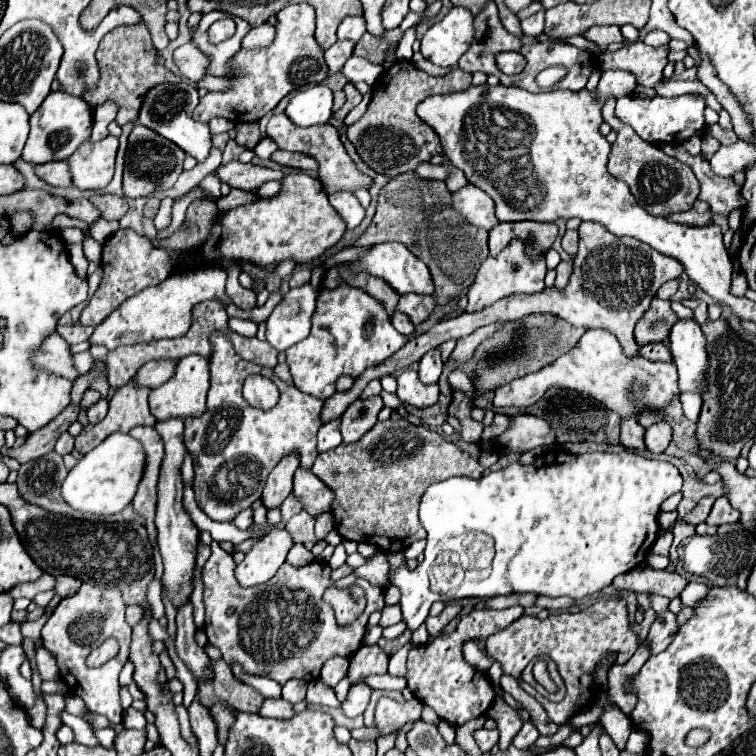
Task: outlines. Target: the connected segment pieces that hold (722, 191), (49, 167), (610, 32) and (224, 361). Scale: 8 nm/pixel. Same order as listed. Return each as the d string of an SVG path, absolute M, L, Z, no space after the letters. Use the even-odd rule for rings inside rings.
M660 145L660 149L692 167L696 179L702 185L698 199L706 201L712 211L728 215L734 207L744 207L744 199L740 197L740 187L732 179L724 179L716 175L710 169L710 163L702 159L702 155L694 157L682 145Z
M66 161L42 163L42 165L36 165L34 169L36 169L36 175L52 187L68 187L72 183L72 177L68 175Z
M604 25L604 27L592 27L592 31L588 31L588 35L584 35L586 39L594 41L602 51L606 49L606 45L610 43L622 43L624 47L630 45L630 41L622 35L618 25Z
M212 335L212 379L208 391L208 409L200 417L184 419L184 445L194 459L194 493L200 509L214 521L232 521L240 511L248 509L262 495L266 477L278 459L296 451L306 467L312 467L316 449L316 431L320 423L320 407L324 401L288 387L276 379L270 367L244 361L222 335ZM248 375L264 375L280 389L276 407L262 411L250 407L242 397L242 383Z

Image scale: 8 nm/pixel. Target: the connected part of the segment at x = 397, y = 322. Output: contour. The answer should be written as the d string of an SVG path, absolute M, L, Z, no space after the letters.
M394 311L394 313L392 313L392 325L394 325L400 333L404 333L404 335L410 335L410 333L414 331L414 325L412 325L412 321L408 319L408 315L404 315L404 313L400 313L400 311Z

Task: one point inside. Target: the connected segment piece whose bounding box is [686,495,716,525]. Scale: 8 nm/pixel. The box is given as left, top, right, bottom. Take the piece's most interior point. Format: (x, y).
(700, 512)

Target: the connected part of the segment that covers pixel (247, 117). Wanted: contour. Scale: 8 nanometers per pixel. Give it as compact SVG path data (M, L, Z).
M300 3L280 11L280 35L270 47L244 51L240 49L230 59L232 75L228 77L230 87L226 91L210 91L200 97L194 109L194 119L208 123L214 117L224 117L234 123L260 121L268 115L288 93L306 85L322 83L328 77L324 53L314 39L314 11L312 5Z

